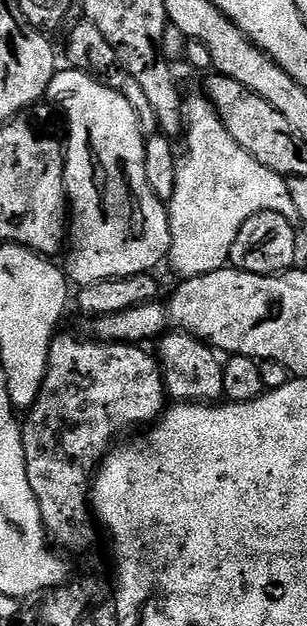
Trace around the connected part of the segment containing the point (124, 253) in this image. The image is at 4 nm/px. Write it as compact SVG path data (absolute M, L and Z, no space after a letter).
M55 71L46 96L66 96L62 108L70 127L70 137L64 140L64 182L68 201L68 251L64 271L69 283L81 286L153 273L153 268L170 255L170 213L163 200L152 194L148 174L144 174L146 136L138 125L138 112L130 105L128 97L118 93L117 87L83 72L65 71Z

